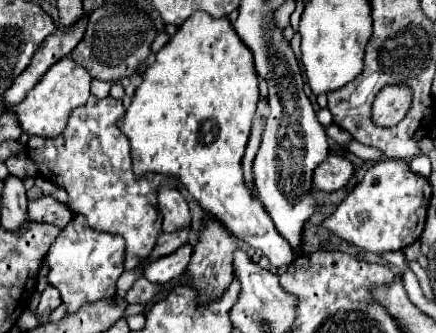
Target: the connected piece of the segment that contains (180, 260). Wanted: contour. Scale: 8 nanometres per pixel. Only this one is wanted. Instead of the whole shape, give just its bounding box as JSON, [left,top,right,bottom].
[145,243,193,283]

